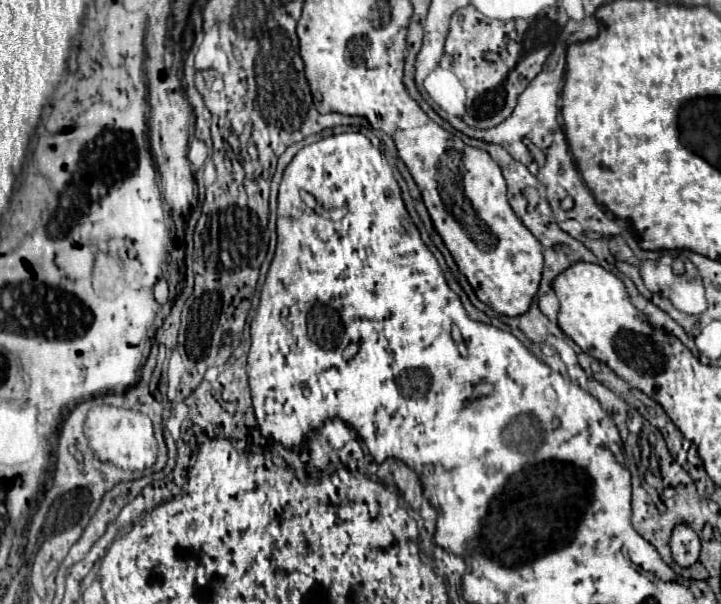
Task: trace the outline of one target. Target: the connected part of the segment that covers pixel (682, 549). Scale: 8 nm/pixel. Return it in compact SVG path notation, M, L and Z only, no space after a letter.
M677 525L671 535L671 551L673 551L673 559L681 567L689 567L699 557L699 537L691 527Z

